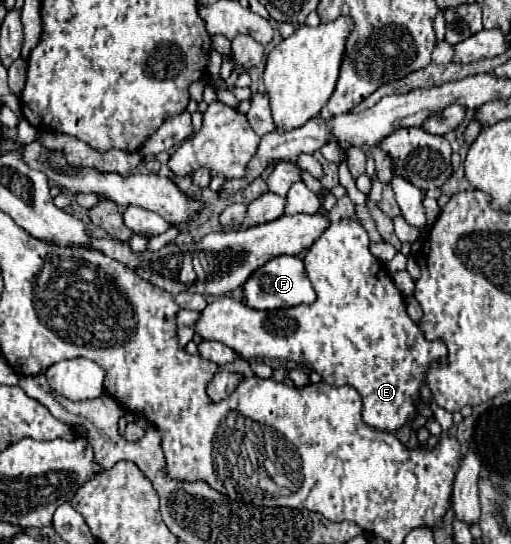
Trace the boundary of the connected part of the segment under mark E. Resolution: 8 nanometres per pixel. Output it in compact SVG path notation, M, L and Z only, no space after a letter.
M343 217L331 223L325 233L311 245L303 261L307 275L313 279L313 287L317 291L315 303L289 309L259 311L233 297L219 297L203 309L201 317L193 325L195 333L203 341L219 341L235 349L243 359L291 359L317 371L327 385L351 385L363 399L363 421L375 429L387 429L389 433L397 431L415 413L413 401L419 399L419 387L425 381L427 365L433 361L445 361L445 345L441 341L425 341L417 323L409 319L403 295L393 285L391 277L387 277L385 265L381 265L369 253L369 237L355 219Z

